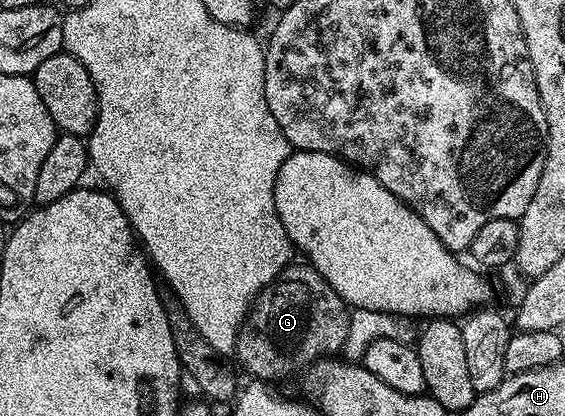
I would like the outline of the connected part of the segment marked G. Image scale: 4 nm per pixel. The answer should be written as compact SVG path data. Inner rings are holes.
M295 261L255 298L239 331L233 355L238 366L242 370L244 367L256 380L283 379L294 371L302 372L308 365L324 357L342 352L349 333L350 320L351 311L347 303L333 290L329 281L325 281L325 277L321 277L321 273L317 273L306 262Z

